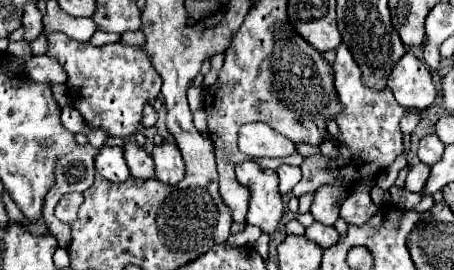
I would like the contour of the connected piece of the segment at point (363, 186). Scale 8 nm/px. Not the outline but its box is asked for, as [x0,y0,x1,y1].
[340,183,378,225]

